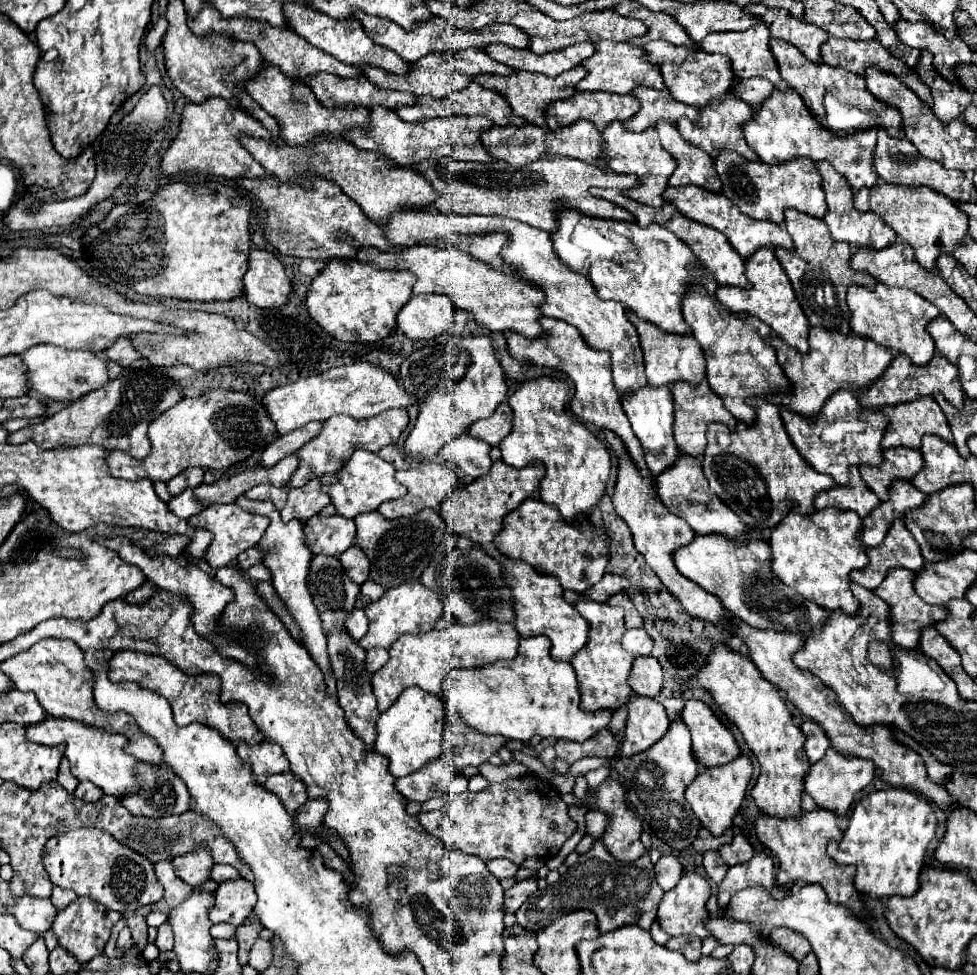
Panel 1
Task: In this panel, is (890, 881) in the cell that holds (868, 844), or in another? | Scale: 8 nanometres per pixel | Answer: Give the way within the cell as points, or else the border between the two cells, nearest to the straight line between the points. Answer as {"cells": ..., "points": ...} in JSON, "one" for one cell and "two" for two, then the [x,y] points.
{"cells":"one","points":[[885,860]]}

